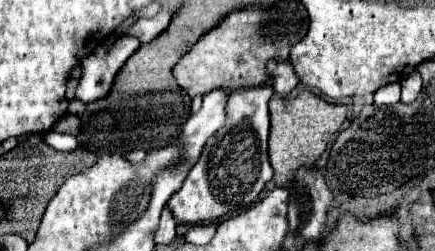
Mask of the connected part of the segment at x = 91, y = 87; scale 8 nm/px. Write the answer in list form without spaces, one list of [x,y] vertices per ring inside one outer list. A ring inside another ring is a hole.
[[[122,37],[112,45],[112,49],[106,57],[88,55],[86,59],[82,59],[84,73],[82,73],[74,99],[82,101],[82,103],[92,103],[96,99],[102,99],[106,95],[106,91],[110,91],[120,67],[138,47],[140,47],[138,39]]]

